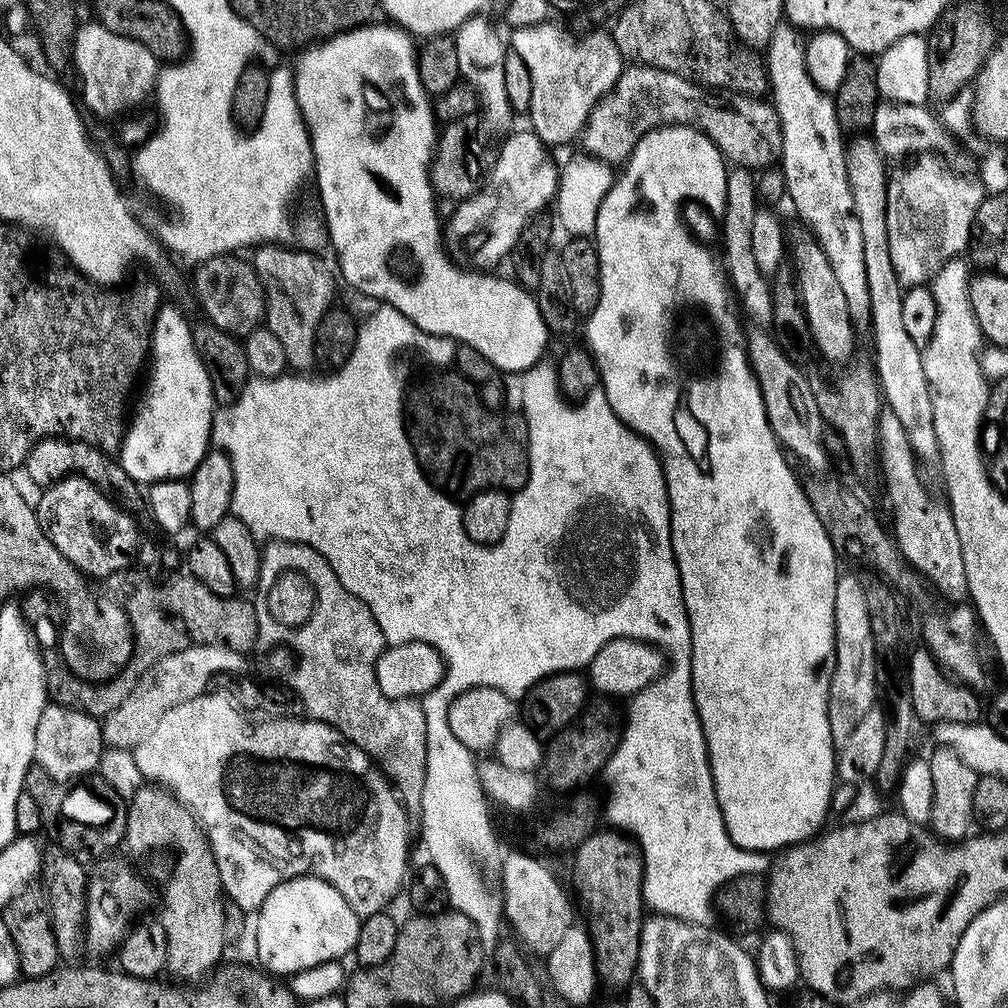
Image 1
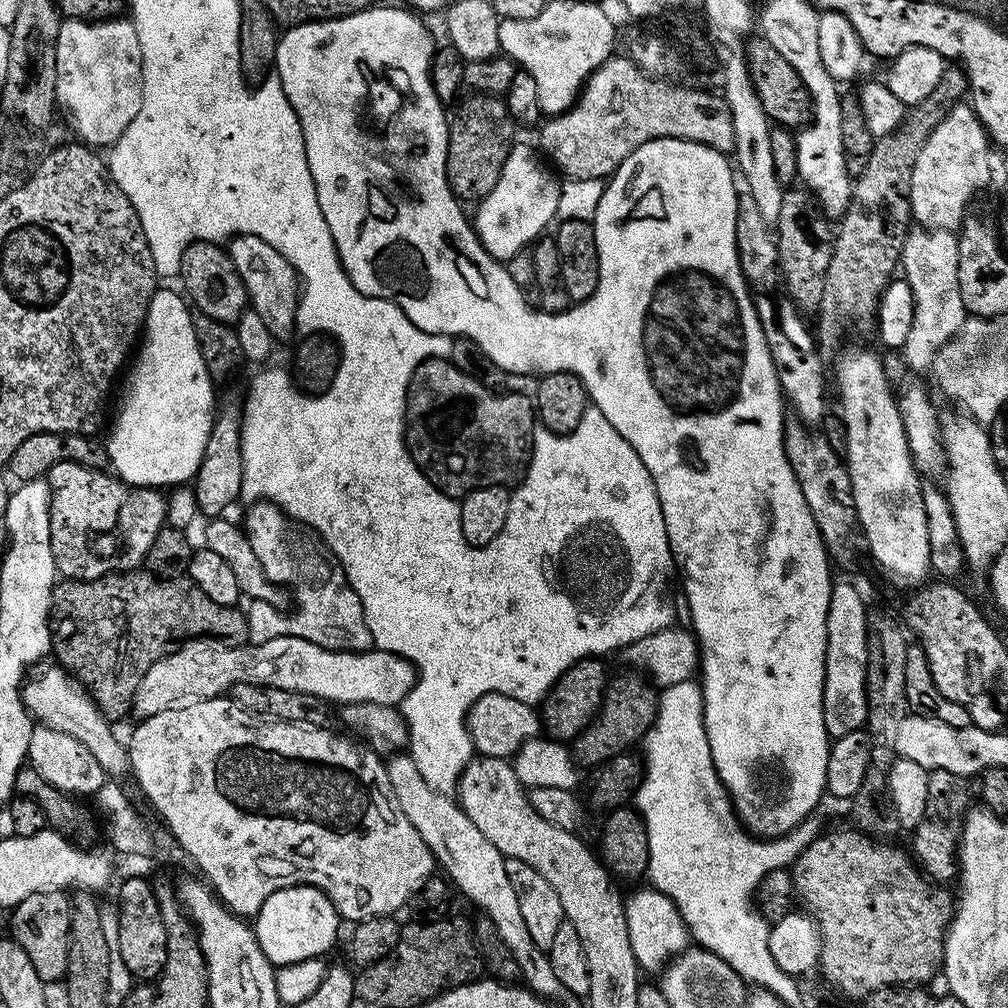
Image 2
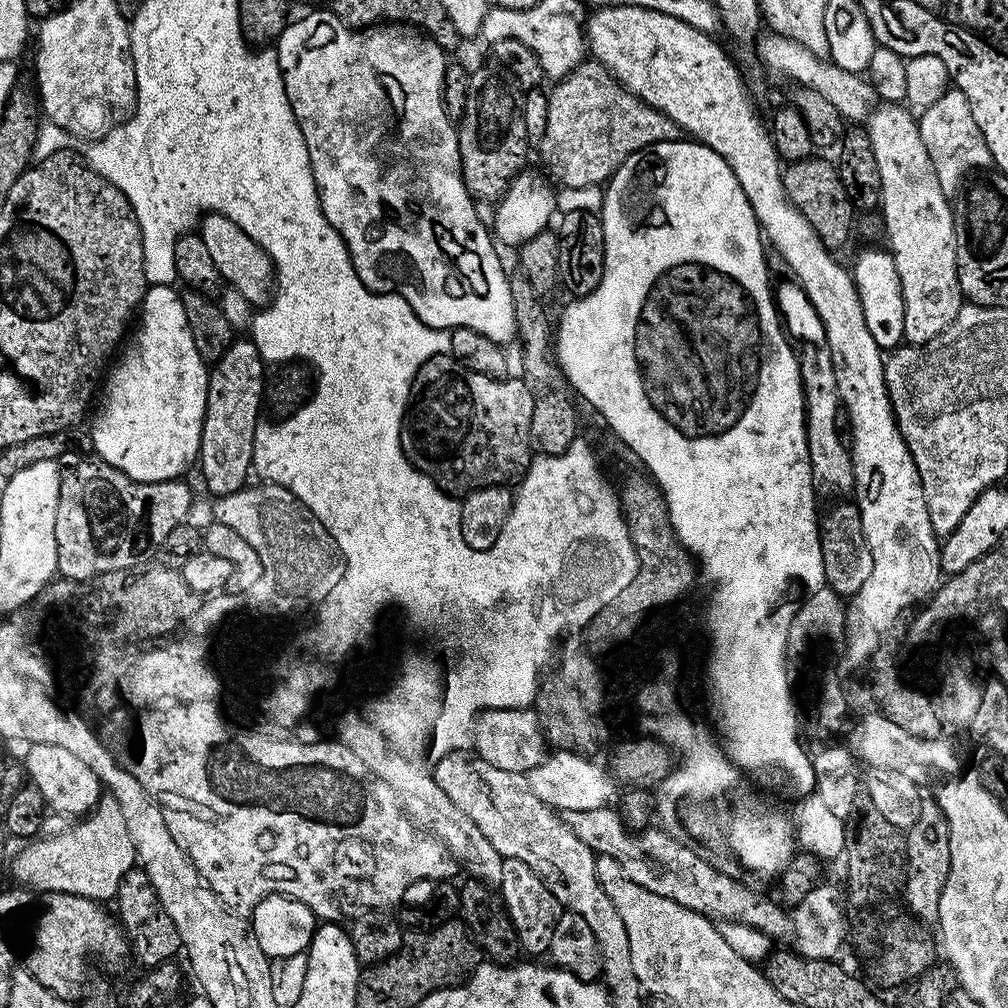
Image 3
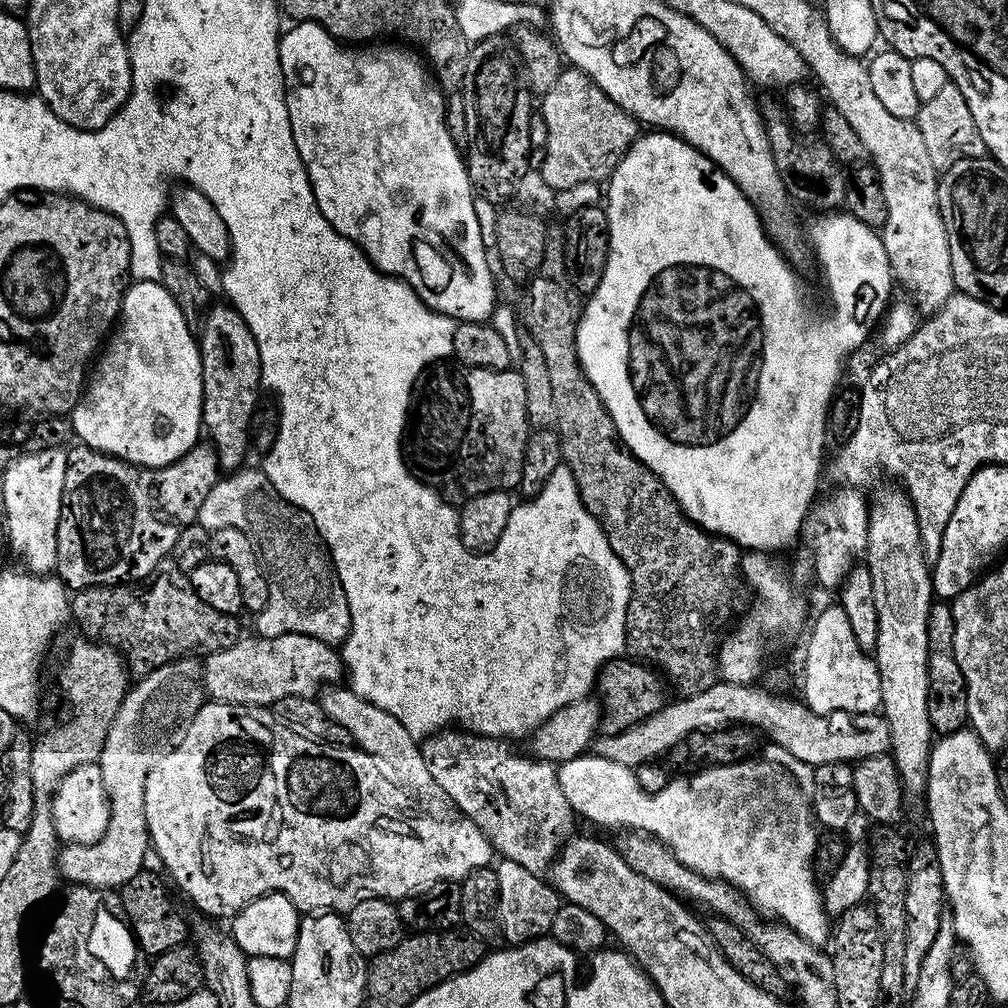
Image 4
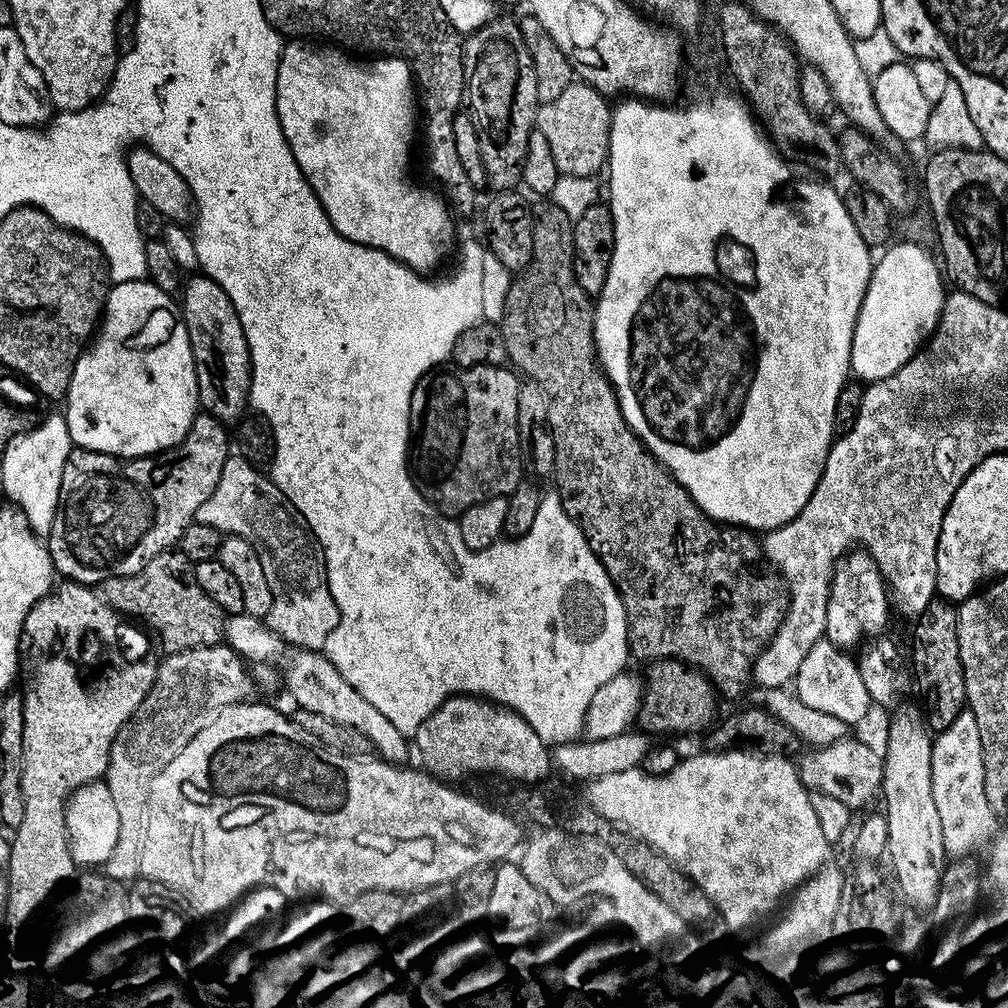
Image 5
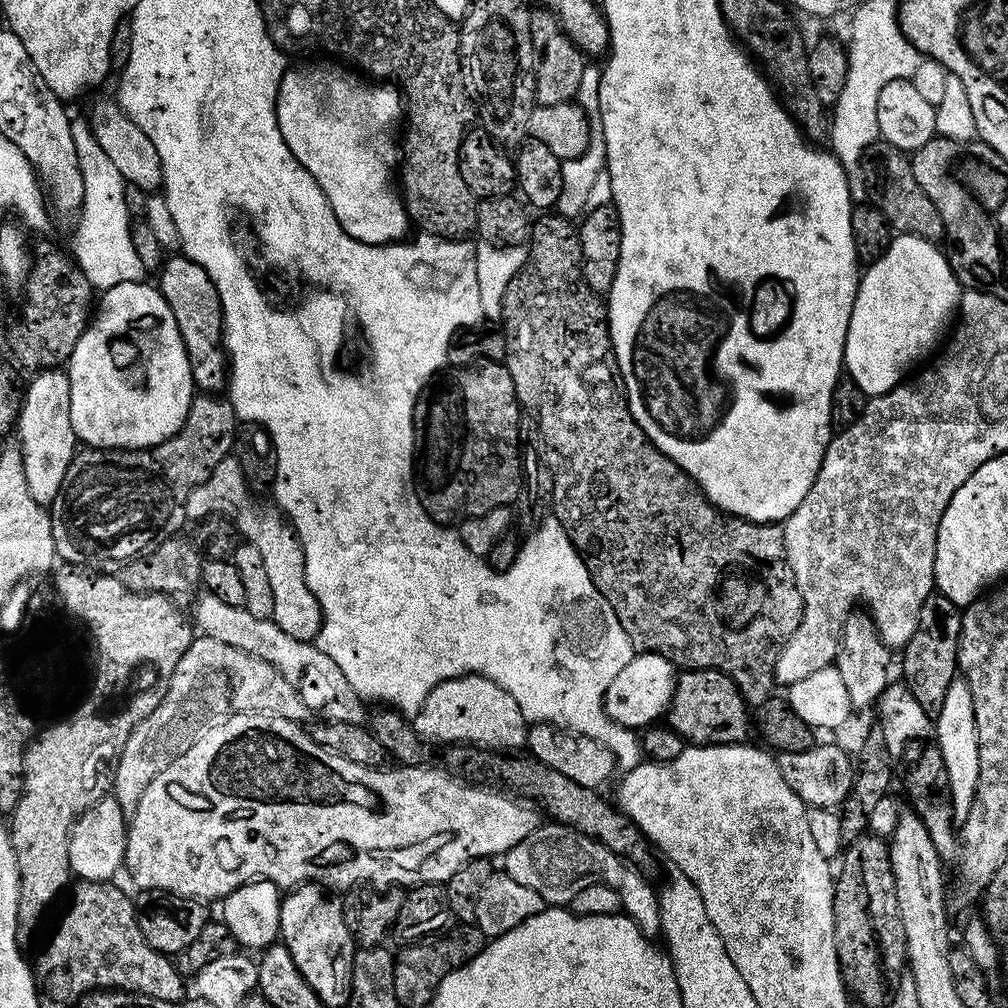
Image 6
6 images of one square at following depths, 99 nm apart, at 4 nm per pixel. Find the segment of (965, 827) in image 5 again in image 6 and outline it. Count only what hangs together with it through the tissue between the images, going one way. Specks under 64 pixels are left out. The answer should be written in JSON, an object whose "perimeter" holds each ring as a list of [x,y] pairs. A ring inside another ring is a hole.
{"perimeter":[[[962,678],[950,682],[950,690],[946,690],[946,702],[942,702],[942,710],[935,717],[936,741],[940,744],[941,756],[944,759],[943,775],[948,780],[947,795],[951,799],[952,819],[963,822],[970,814],[971,803],[975,798],[975,784],[978,782],[979,754],[978,734],[974,722],[974,702],[968,689],[968,683]]]}

